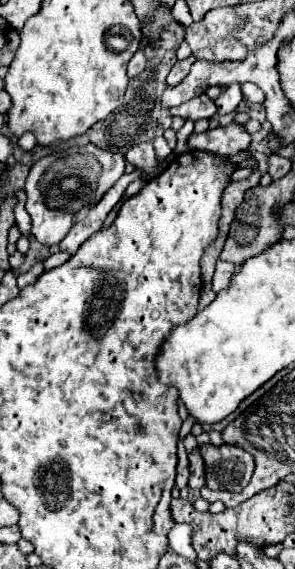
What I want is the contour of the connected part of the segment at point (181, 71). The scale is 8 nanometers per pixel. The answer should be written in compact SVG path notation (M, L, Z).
M190 55L188 59L184 59L184 61L176 61L176 65L170 69L170 73L168 73L168 85L170 87L174 87L174 85L178 85L186 75L188 75L188 71L190 71L190 67L192 67L192 63L194 63L194 57Z

